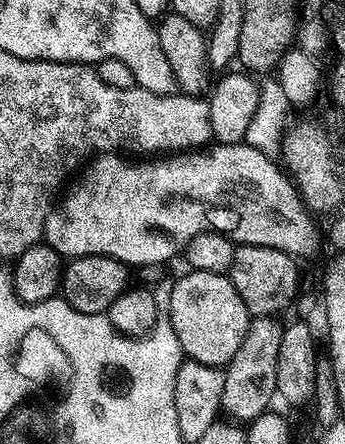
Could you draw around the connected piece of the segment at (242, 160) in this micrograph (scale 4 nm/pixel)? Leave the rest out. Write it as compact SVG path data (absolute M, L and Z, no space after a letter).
M246 142L227 146L214 144L209 148L175 152L153 160L131 160L117 153L100 154L81 171L78 180L78 186L69 187L70 195L68 190L51 210L44 235L45 245L51 246L66 260L108 256L117 262L125 262L130 268L158 266L177 254L179 257L194 237L209 230L225 234L235 244L276 248L291 256L306 254L318 246L315 219L298 195L289 174L275 159Z

